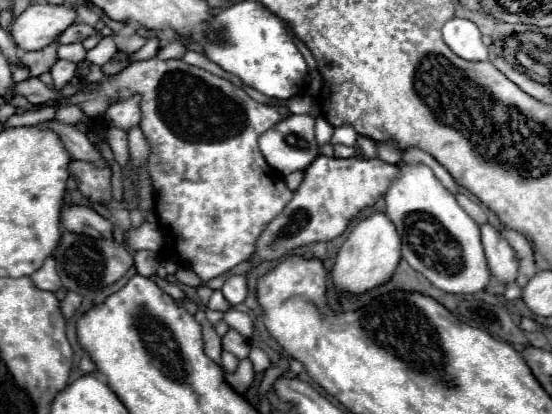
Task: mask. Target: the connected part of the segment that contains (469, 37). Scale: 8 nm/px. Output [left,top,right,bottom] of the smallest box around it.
[442,17,488,61]

